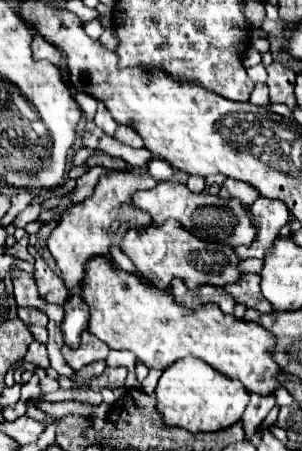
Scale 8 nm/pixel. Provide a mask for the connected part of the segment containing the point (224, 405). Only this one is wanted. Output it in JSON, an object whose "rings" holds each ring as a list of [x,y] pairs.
{"rings":[[[179,359],[167,367],[155,389],[157,407],[163,413],[165,425],[177,425],[191,433],[221,431],[237,423],[249,403],[249,393],[235,379],[225,379],[201,359]]]}

